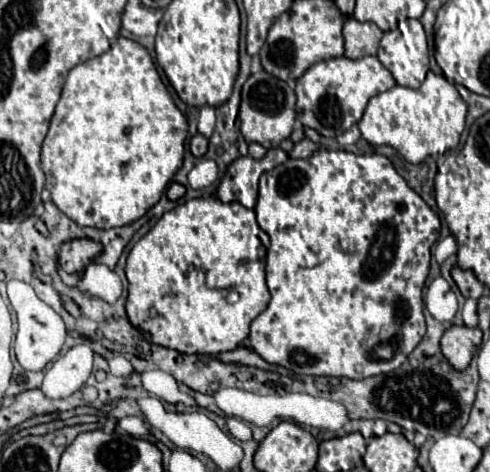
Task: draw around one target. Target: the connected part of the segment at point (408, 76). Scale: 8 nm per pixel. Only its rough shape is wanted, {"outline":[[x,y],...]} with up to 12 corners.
{"outline":[[421,22],[385,32],[379,60],[399,86],[419,88],[430,64]]}

